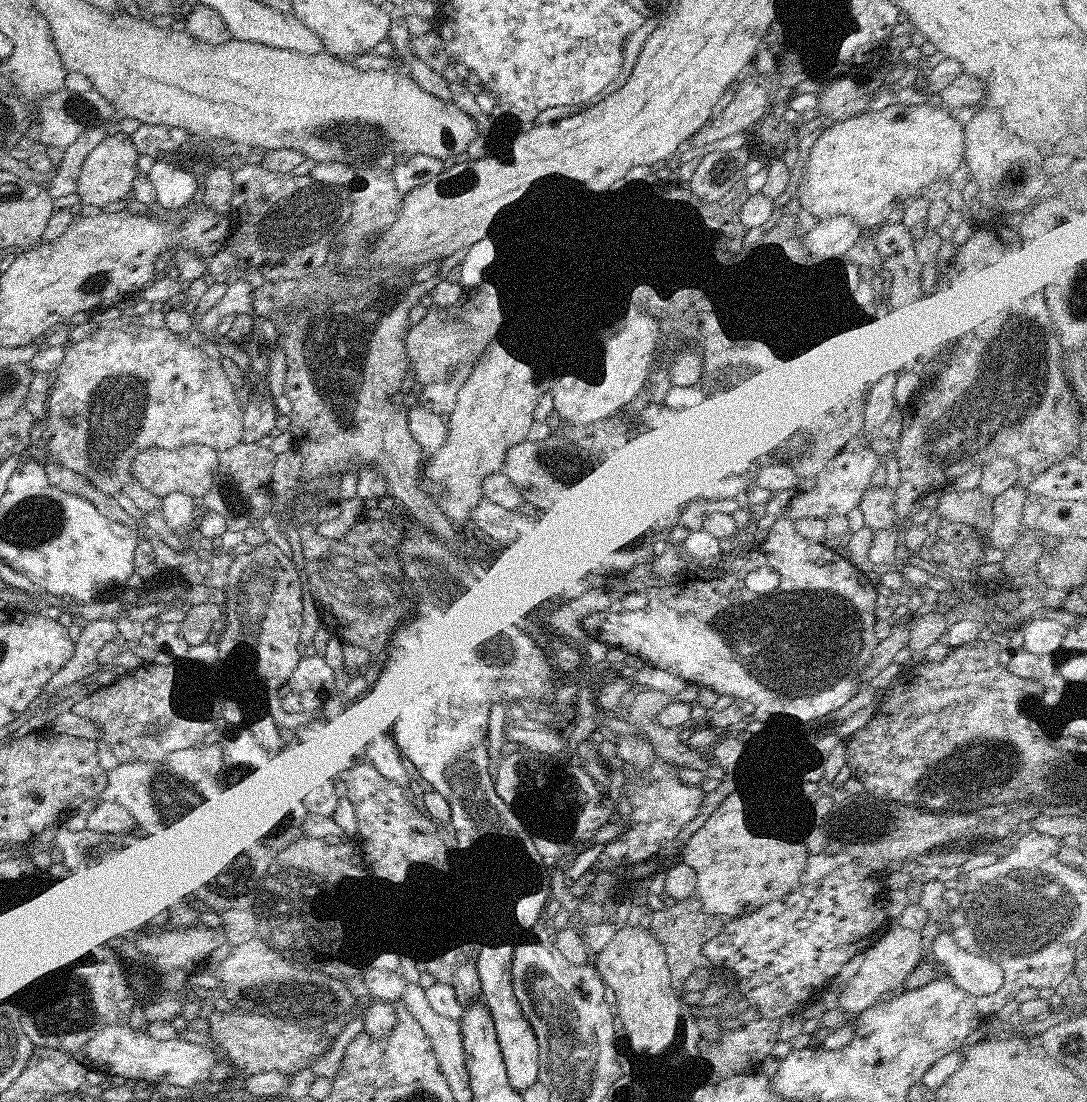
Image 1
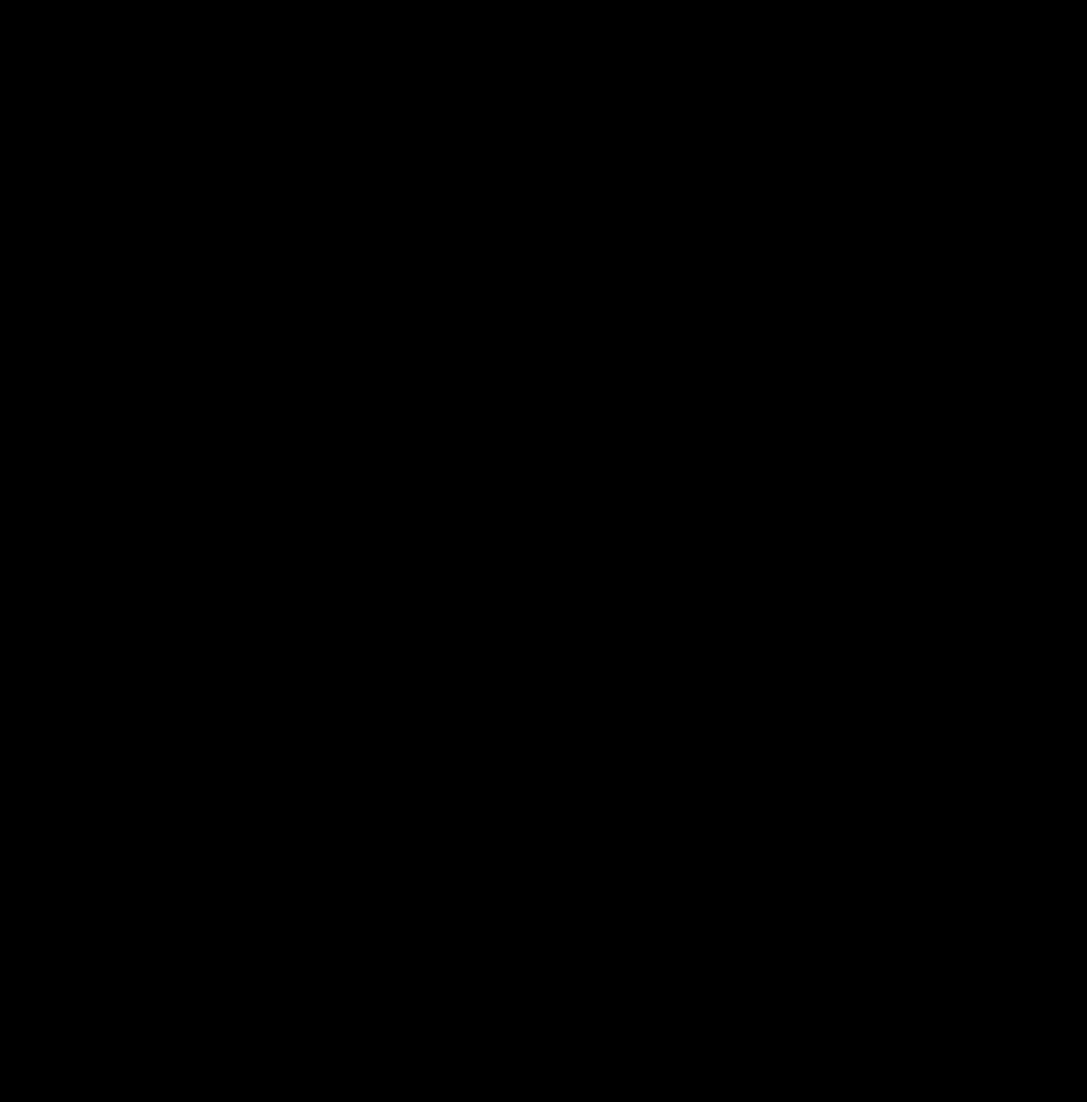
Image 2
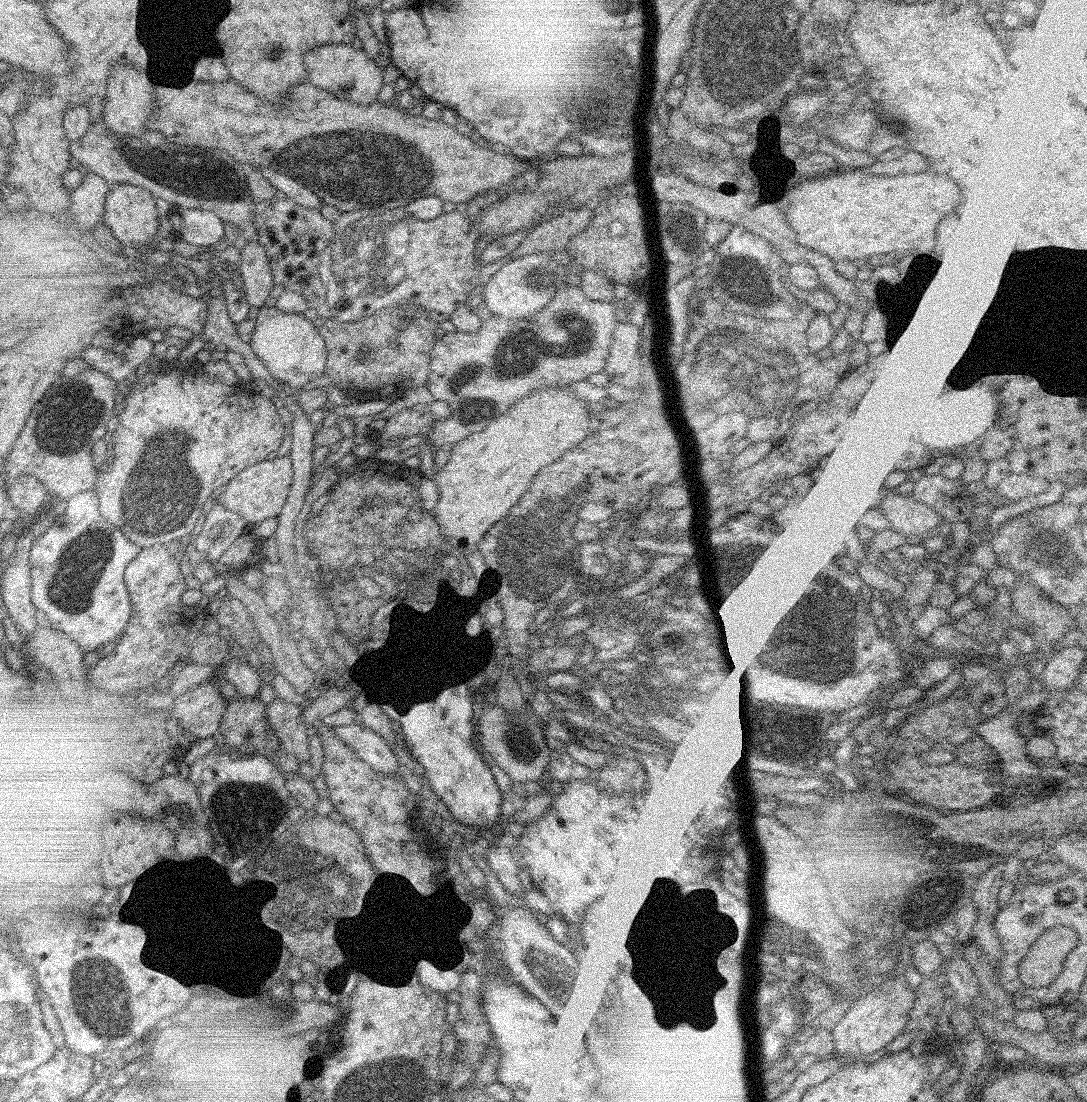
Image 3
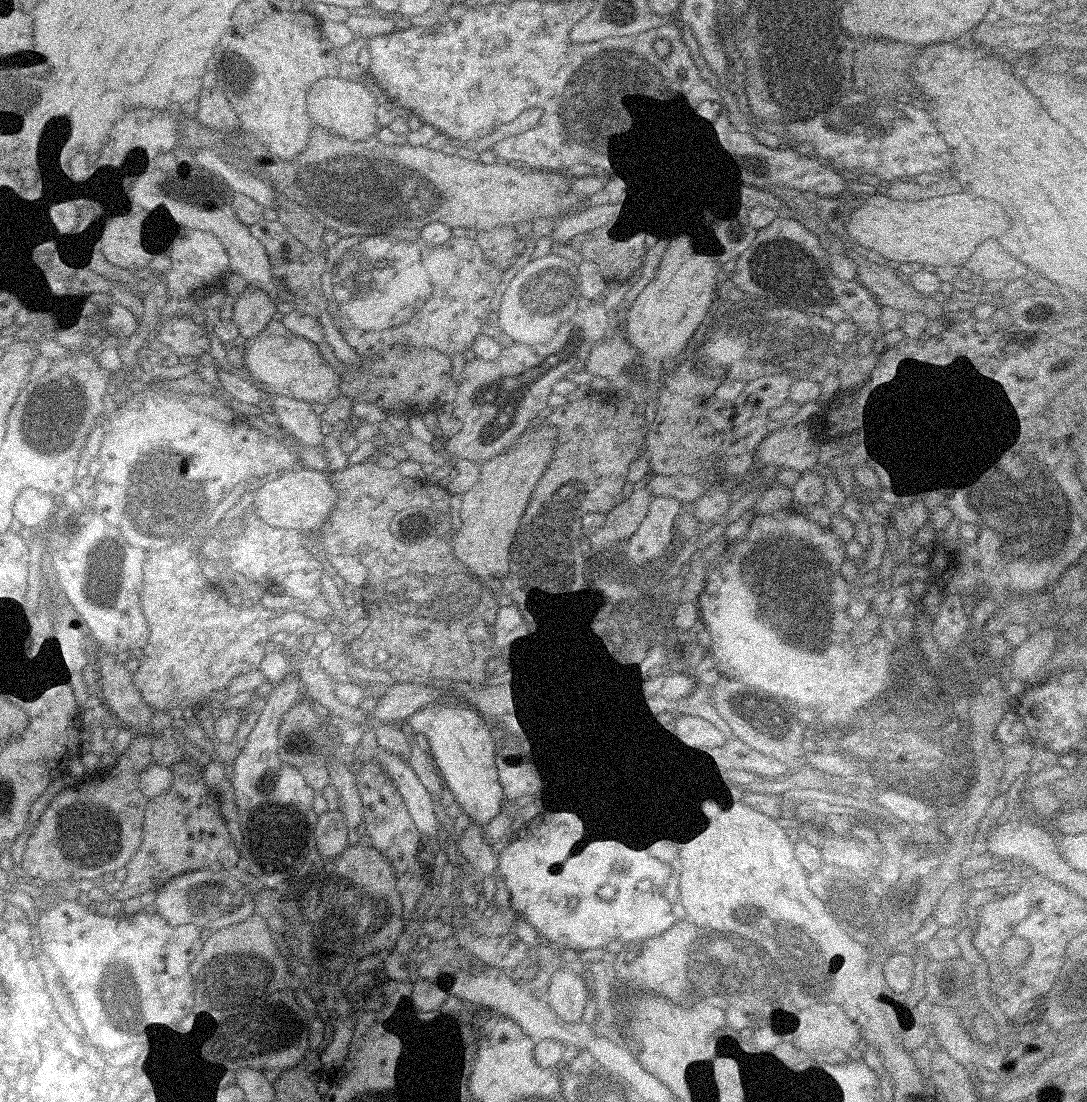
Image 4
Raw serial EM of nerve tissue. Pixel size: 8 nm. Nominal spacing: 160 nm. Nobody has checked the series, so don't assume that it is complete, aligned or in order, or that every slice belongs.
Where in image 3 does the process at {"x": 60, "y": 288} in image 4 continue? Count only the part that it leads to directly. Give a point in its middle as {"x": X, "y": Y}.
{"x": 87, "y": 206}

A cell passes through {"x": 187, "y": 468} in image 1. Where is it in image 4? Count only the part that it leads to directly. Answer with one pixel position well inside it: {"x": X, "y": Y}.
{"x": 298, "y": 502}

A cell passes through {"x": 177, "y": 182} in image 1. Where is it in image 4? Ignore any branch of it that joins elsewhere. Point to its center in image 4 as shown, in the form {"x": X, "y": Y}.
{"x": 198, "y": 256}

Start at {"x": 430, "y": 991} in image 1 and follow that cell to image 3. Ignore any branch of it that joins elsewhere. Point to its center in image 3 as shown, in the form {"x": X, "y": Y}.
{"x": 439, "y": 976}

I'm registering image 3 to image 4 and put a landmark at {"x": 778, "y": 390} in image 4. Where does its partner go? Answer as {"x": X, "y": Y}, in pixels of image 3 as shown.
{"x": 755, "y": 422}

